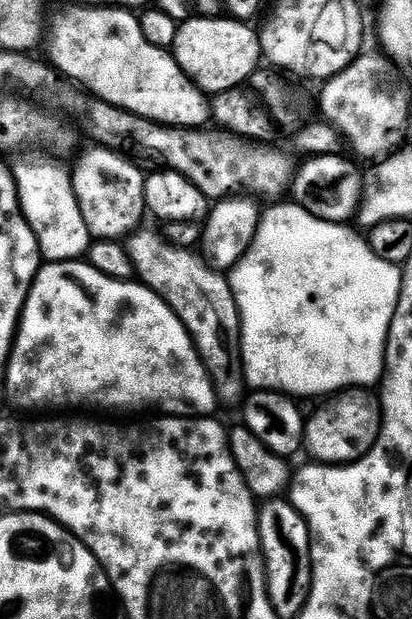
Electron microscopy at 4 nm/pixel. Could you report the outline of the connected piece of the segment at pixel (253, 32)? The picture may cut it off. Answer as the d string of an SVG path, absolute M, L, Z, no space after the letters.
M188 17L179 23L173 54L179 67L208 96L242 88L264 58L260 32L246 22L230 17Z

